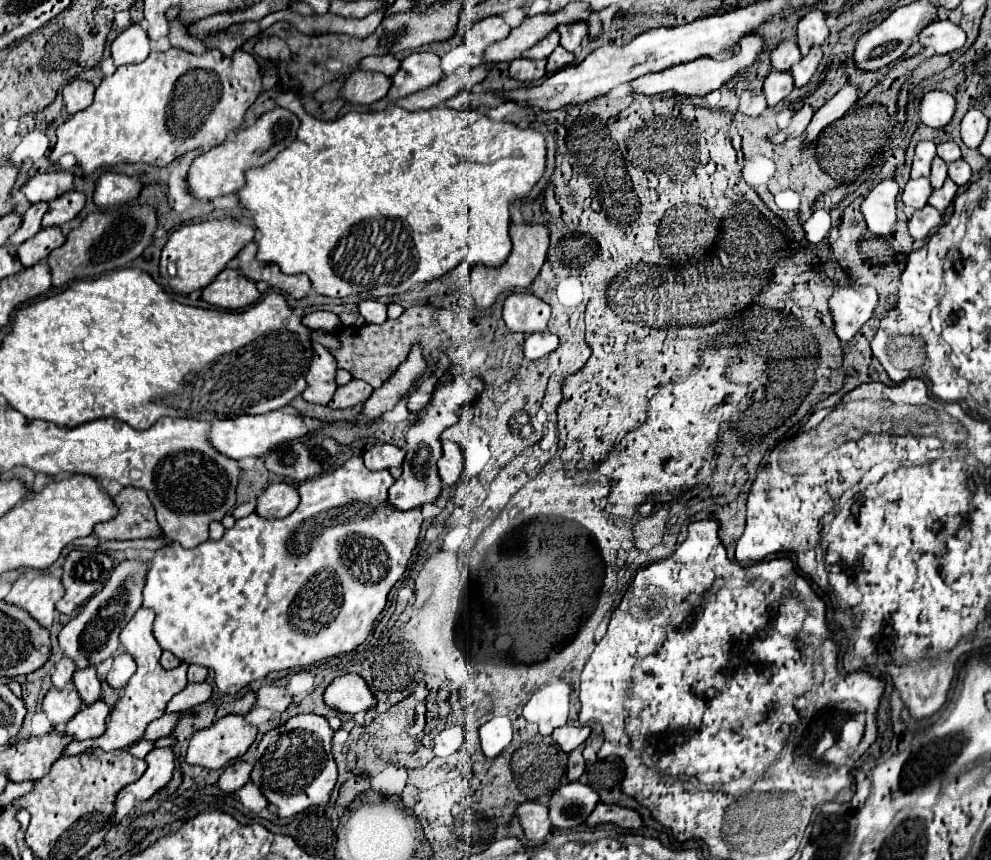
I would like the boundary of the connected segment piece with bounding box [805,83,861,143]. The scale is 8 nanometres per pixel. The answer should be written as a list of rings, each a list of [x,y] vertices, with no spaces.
[[[847,83],[833,99],[829,99],[821,109],[817,109],[811,123],[809,123],[809,127],[807,127],[805,143],[811,143],[823,127],[827,127],[833,121],[841,119],[859,101],[859,95],[861,95],[861,87]]]

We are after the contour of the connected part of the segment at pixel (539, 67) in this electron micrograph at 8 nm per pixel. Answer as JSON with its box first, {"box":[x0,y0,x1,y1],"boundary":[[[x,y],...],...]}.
{"box":[509,59,545,83],"boundary":[[[515,59],[509,65],[509,77],[519,79],[523,83],[533,83],[545,77],[545,59],[533,61],[533,59]]]}

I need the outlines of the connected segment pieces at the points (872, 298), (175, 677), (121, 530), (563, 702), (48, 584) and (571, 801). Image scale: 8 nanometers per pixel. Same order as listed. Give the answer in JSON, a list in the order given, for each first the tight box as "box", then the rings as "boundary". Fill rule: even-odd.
[{"box":[829,287,879,345],"boundary":[[[853,287],[835,289],[833,297],[829,299],[829,309],[833,313],[835,333],[843,345],[849,343],[871,319],[877,303],[879,295],[873,287],[863,287],[859,291]]]},{"box":[63,607,187,757],"boundary":[[[141,607],[133,615],[133,619],[125,625],[125,629],[121,631],[121,635],[119,635],[121,645],[125,647],[125,651],[129,651],[133,655],[133,659],[137,663],[137,671],[129,679],[129,683],[125,685],[123,697],[117,701],[115,711],[109,715],[107,731],[101,737],[95,737],[95,739],[71,741],[63,751],[65,757],[79,755],[89,747],[101,747],[103,751],[115,751],[115,749],[123,749],[123,747],[135,743],[145,733],[145,727],[165,713],[165,705],[169,703],[169,699],[187,685],[187,665],[185,663],[181,663],[173,671],[165,671],[161,667],[159,659],[161,659],[163,649],[161,649],[161,645],[157,643],[157,639],[153,635],[153,621],[155,621],[153,609],[143,609]]]},{"box":[95,487,161,541],"boundary":[[[125,487],[115,499],[119,507],[117,517],[107,523],[95,525],[95,533],[101,541],[125,541],[125,539],[149,539],[161,537],[161,527],[155,519],[153,505],[143,489]]]},{"box":[523,681,569,735],"boundary":[[[555,681],[541,687],[527,701],[523,715],[527,721],[539,725],[541,735],[551,735],[557,727],[567,723],[569,685],[565,681]]]},{"box":[5,573,65,629],"boundary":[[[23,573],[13,583],[13,589],[5,597],[5,601],[29,611],[41,625],[47,625],[49,629],[55,617],[55,603],[63,595],[65,587],[61,585],[61,577],[53,577],[49,573]]]},{"box":[549,781,599,829],"boundary":[[[579,781],[563,785],[557,795],[553,795],[549,805],[551,823],[557,829],[577,829],[585,823],[597,803],[599,795],[589,785],[583,785]]]}]

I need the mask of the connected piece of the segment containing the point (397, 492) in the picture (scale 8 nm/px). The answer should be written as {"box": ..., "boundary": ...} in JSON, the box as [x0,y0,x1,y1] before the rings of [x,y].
{"box":[389,373,483,511],"boundary":[[[465,373],[461,377],[455,377],[453,383],[445,387],[437,387],[431,395],[431,407],[425,409],[423,417],[417,425],[413,425],[407,433],[407,455],[403,461],[403,475],[391,485],[389,489],[389,503],[395,509],[409,511],[417,509],[425,503],[433,503],[441,495],[441,477],[437,473],[437,459],[441,457],[441,441],[439,435],[451,427],[457,421],[457,409],[465,403],[469,403],[475,395],[483,391],[483,381]]]}

